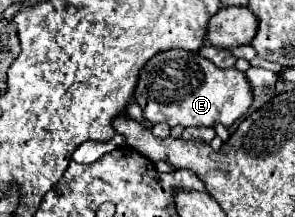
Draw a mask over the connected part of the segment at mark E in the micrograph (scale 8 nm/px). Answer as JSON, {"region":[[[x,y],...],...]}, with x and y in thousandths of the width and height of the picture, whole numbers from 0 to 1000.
{"region":[[[569,230],[536,249],[536,267],[508,276],[468,369],[461,406],[461,479],[481,488],[488,544],[508,571],[563,562],[569,581],[732,581],[753,571],[780,590],[814,535],[827,535],[854,479],[854,396],[834,359],[827,332],[800,313],[739,313],[712,276],[685,267],[671,240],[637,240],[637,230]]]}

